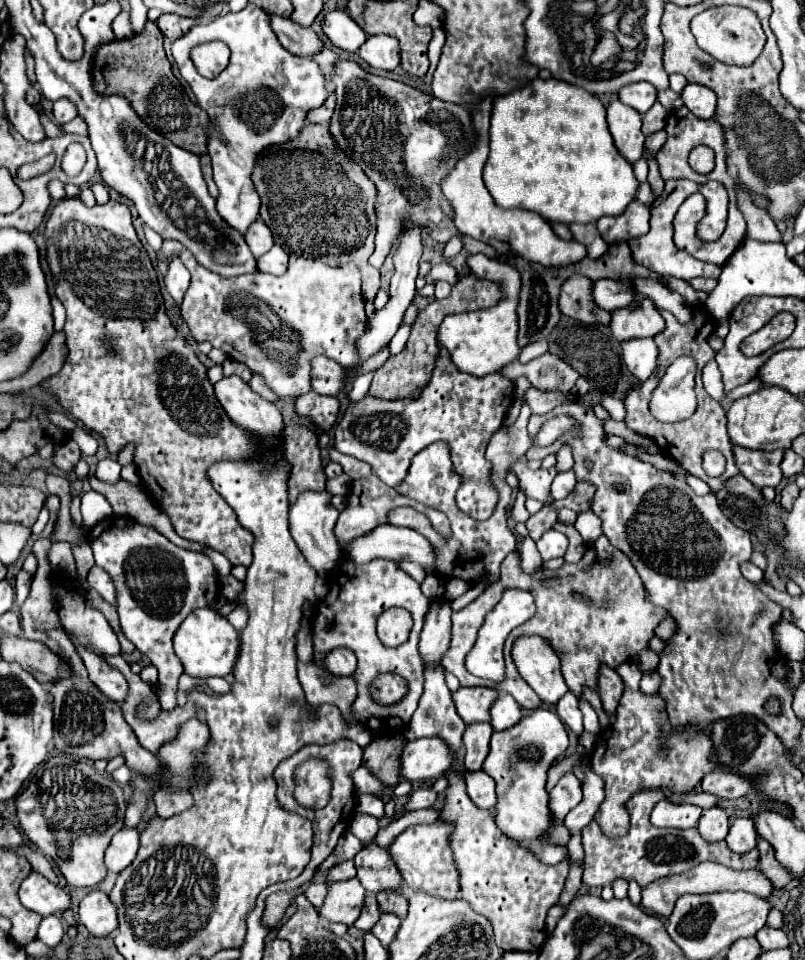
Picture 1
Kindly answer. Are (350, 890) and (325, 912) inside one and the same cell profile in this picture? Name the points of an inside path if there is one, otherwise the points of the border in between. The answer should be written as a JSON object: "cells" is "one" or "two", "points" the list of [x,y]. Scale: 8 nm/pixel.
{"cells":"one","points":[[349,888]]}

